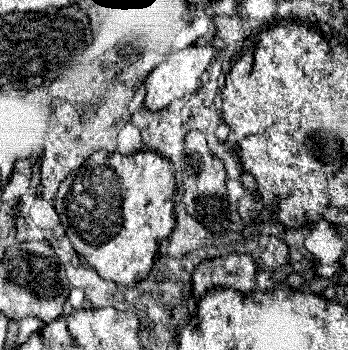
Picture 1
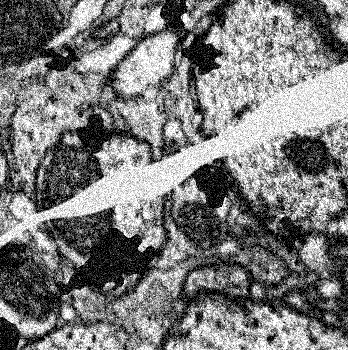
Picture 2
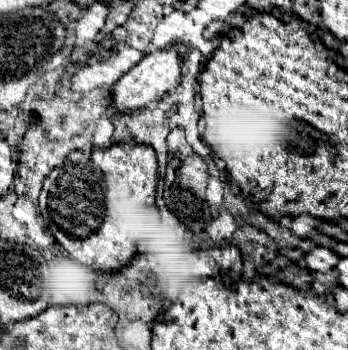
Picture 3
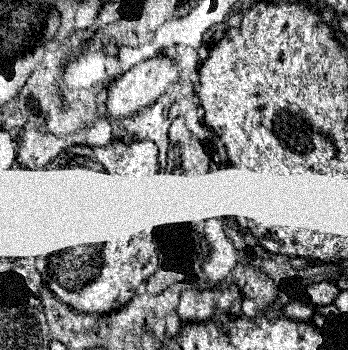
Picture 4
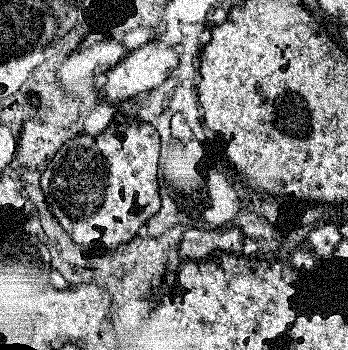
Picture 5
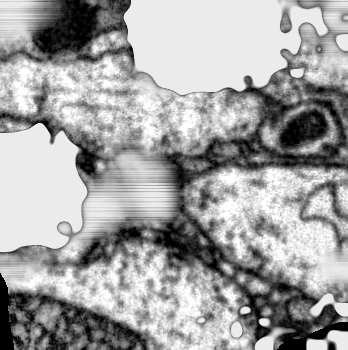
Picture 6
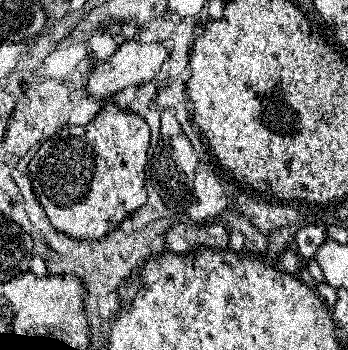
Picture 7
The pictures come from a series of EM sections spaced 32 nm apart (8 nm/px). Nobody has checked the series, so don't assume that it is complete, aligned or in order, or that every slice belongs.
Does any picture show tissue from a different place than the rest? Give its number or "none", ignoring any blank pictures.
6

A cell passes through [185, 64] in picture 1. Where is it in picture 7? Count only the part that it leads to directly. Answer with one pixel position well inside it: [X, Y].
[136, 62]

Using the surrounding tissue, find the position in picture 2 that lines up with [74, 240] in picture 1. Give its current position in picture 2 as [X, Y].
[59, 243]

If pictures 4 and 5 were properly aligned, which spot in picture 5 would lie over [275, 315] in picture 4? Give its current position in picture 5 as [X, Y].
[276, 261]

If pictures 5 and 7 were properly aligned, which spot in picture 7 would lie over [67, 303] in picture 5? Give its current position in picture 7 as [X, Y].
[48, 291]

